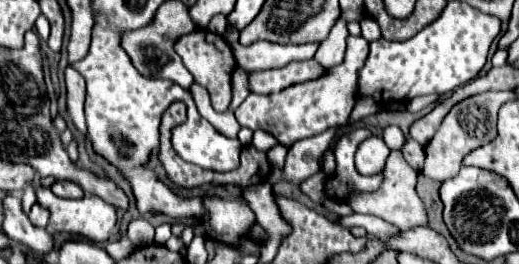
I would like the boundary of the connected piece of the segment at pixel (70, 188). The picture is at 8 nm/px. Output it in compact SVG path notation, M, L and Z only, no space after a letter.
M56 181L50 189L52 189L54 195L64 197L64 199L80 199L80 197L84 197L82 189L72 181Z

